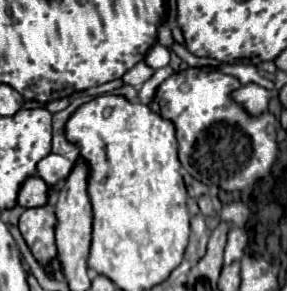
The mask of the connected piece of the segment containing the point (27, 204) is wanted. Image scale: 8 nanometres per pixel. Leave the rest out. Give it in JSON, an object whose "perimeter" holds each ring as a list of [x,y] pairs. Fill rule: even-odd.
{"perimeter":[[[29,176],[17,194],[17,202],[23,208],[37,208],[49,202],[49,186],[39,176]]]}

